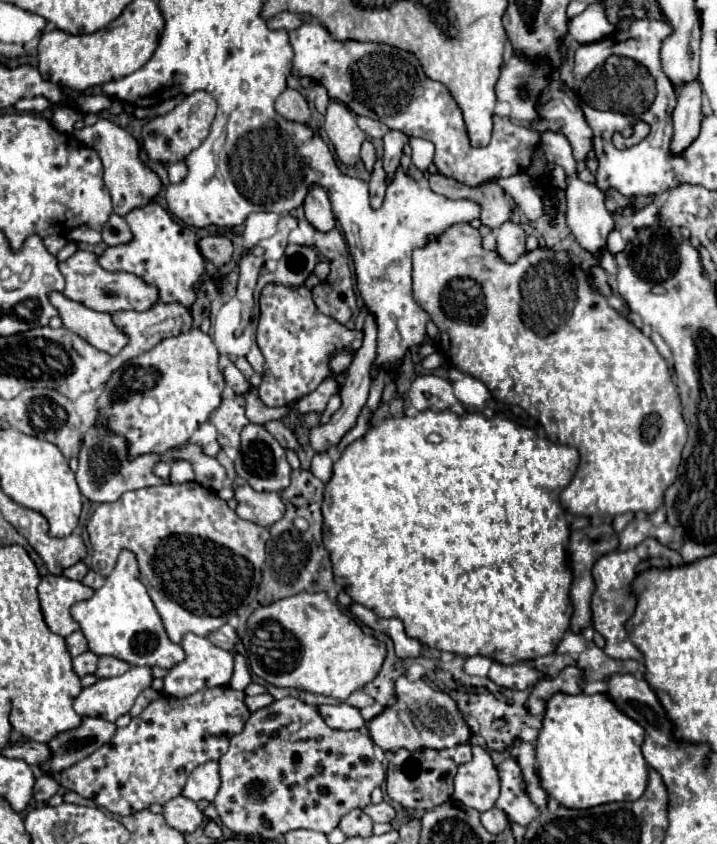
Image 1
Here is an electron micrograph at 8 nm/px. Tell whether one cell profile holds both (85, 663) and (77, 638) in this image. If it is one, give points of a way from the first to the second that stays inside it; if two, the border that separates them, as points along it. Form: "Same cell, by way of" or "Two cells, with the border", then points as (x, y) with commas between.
Two cells, with the border (73, 657), (79, 656), (80, 654), (89, 651)

